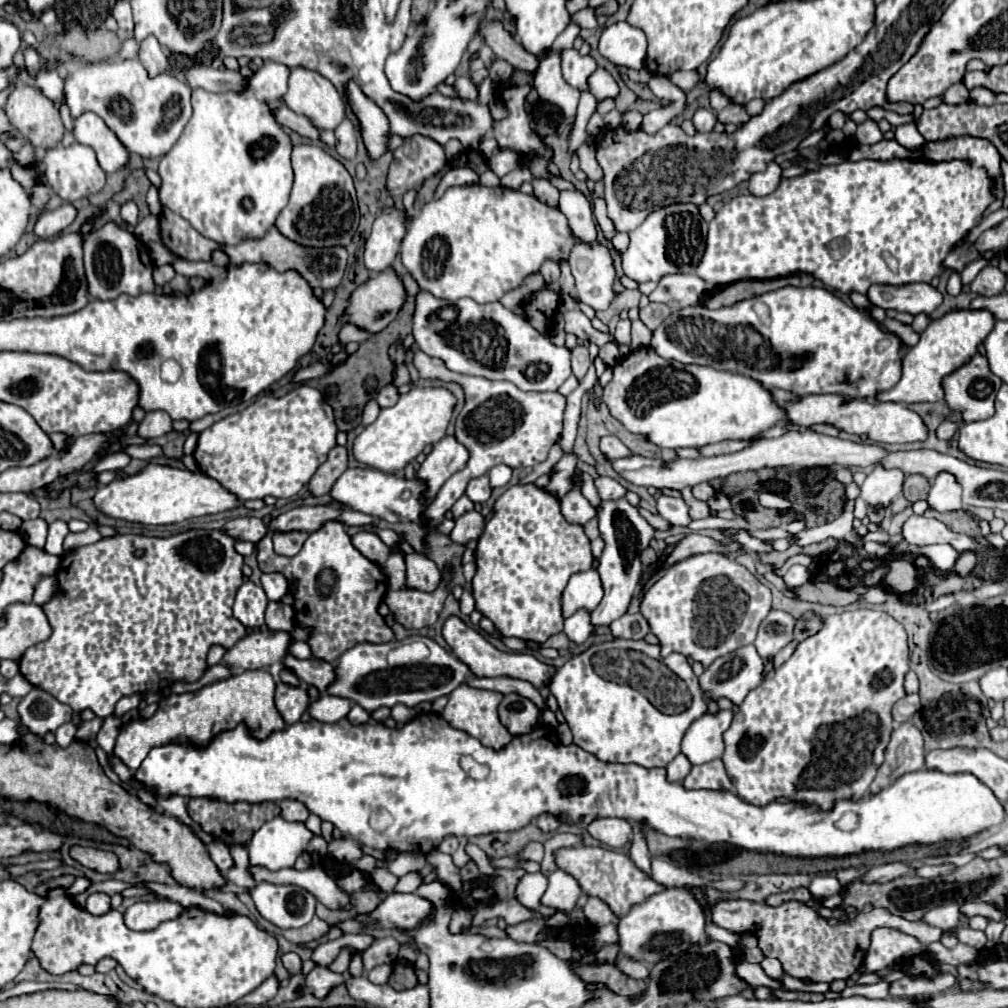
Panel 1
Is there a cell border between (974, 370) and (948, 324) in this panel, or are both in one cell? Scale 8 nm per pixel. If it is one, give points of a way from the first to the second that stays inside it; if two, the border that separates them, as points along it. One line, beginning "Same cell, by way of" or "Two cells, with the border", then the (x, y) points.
Two cells, with the border (944, 400), (943, 379), (947, 375), (951, 375), (953, 371), (957, 371), (959, 367), (969, 363), (980, 351)

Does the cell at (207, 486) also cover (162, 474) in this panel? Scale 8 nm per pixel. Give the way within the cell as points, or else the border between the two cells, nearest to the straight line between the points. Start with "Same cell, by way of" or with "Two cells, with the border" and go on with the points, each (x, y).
Same cell, by way of (167, 478)

